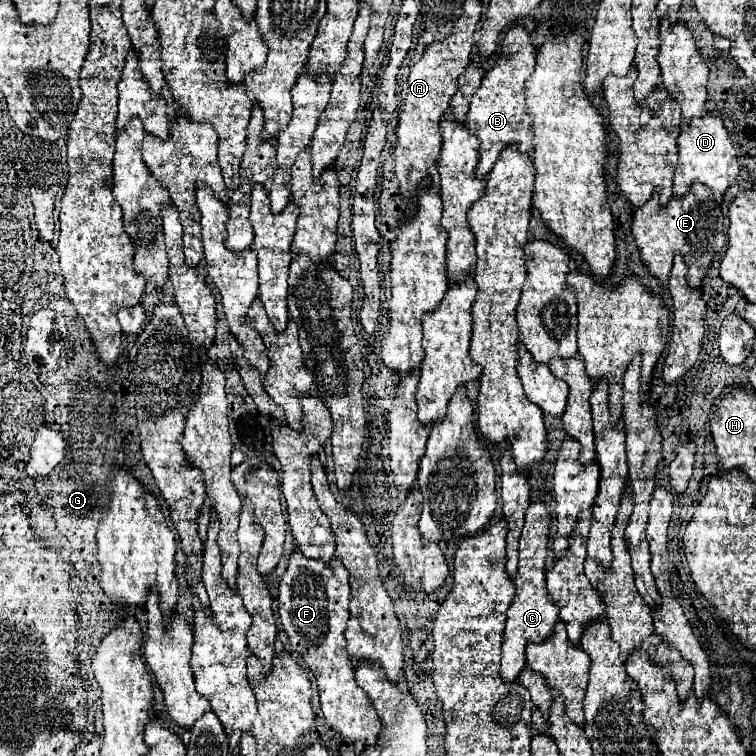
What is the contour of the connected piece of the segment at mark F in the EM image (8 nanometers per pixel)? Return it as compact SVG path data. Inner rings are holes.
M294 551L280 581L278 613L290 643L294 643L294 651L298 649L302 661L316 675L320 707L328 725L350 743L364 743L370 747L378 741L380 719L364 691L356 685L354 667L346 653L344 631L350 617L350 595L348 571L342 567L340 559L324 565L322 561L306 559L300 551Z

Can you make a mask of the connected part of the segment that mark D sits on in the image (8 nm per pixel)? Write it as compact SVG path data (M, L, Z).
M706 115L700 119L692 119L688 125L684 125L678 137L678 155L680 159L674 175L674 197L684 197L694 181L704 183L714 195L724 195L726 189L736 181L740 171L736 151L720 117Z

